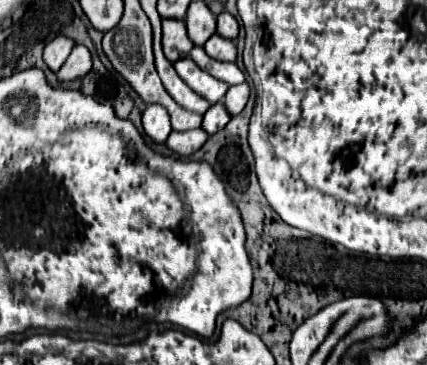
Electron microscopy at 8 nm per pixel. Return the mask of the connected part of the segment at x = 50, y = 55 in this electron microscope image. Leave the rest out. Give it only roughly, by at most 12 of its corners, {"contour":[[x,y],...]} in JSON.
{"contour":[[56,36],[44,48],[44,62],[58,72],[74,48],[68,36]]}

